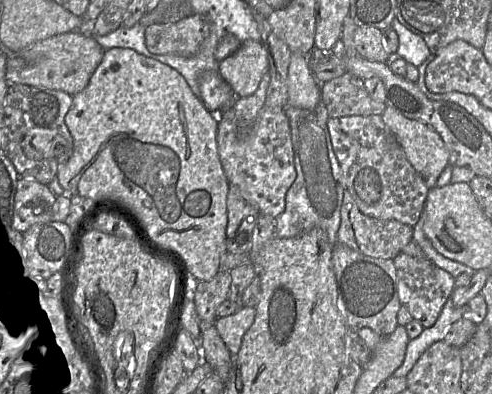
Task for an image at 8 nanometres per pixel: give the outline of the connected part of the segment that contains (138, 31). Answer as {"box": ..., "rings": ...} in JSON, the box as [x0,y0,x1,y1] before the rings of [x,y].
{"box":[94,23,152,58],"rings":[[[136,23],[131,28],[119,27],[104,36],[94,37],[105,50],[111,48],[130,48],[136,52],[152,58],[151,53],[145,45],[145,27]]]}

